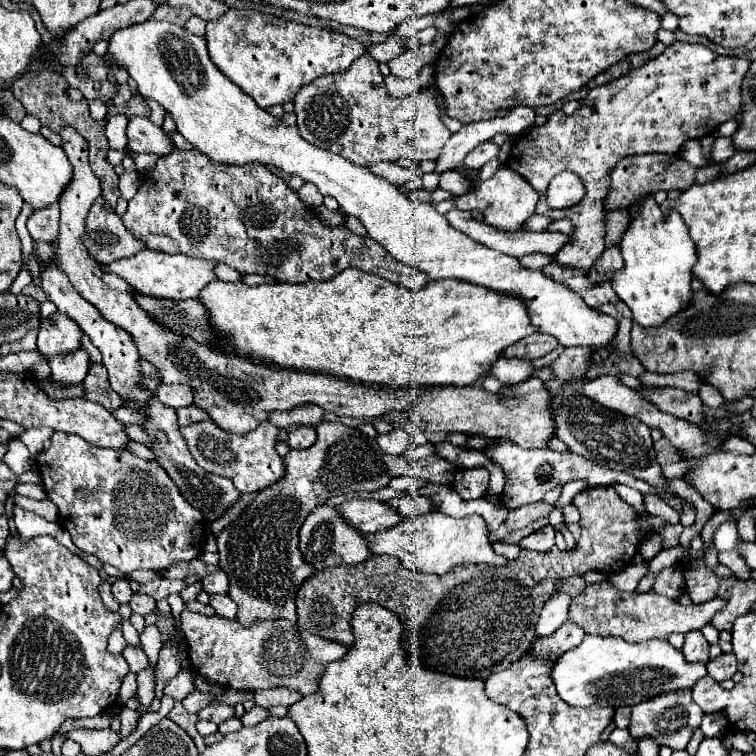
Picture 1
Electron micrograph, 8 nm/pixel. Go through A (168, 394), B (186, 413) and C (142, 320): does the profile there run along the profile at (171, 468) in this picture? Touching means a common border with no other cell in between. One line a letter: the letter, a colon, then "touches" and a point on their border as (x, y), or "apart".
A: touches (160, 400)
B: touches (176, 419)
C: touches (154, 367)

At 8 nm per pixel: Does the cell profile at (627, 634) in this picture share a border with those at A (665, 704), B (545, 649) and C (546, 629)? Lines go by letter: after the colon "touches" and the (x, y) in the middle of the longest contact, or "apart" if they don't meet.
A: apart
B: touches (577, 626)
C: touches (567, 609)

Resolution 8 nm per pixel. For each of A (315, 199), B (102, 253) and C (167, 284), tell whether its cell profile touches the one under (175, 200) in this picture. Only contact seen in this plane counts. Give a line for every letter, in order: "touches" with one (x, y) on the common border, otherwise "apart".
A: touches (303, 202)
B: touches (130, 232)
C: touches (182, 253)

